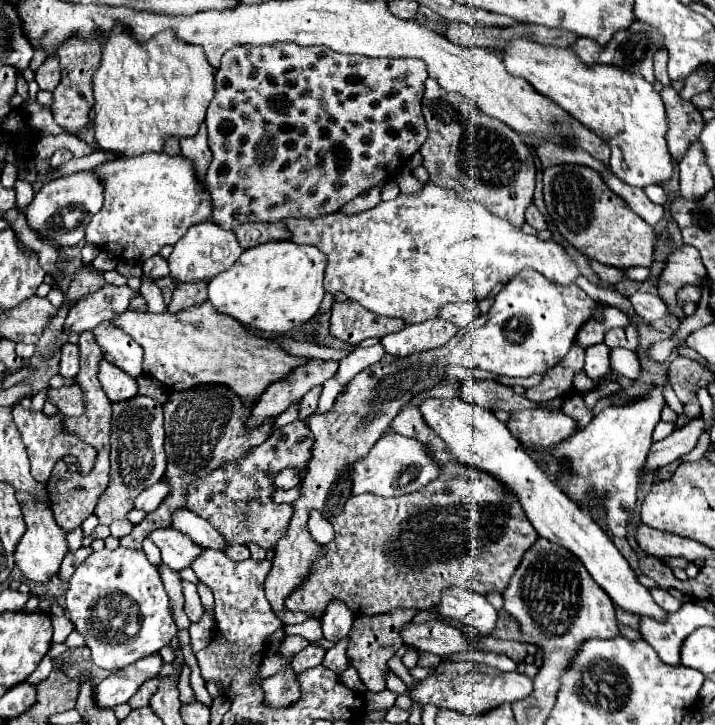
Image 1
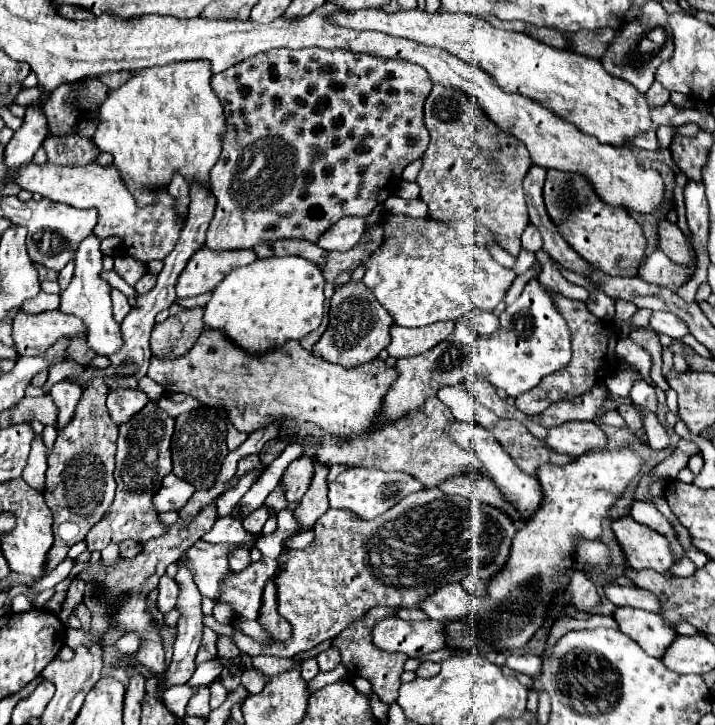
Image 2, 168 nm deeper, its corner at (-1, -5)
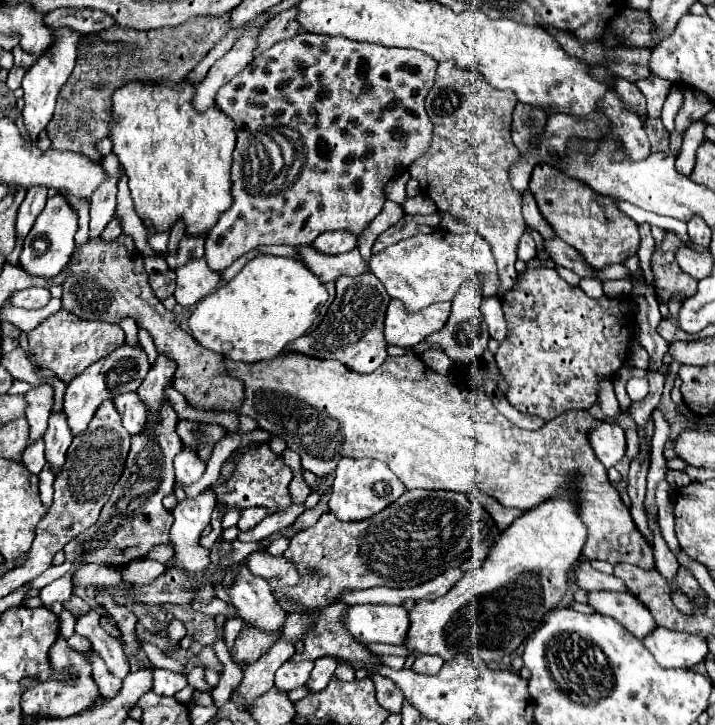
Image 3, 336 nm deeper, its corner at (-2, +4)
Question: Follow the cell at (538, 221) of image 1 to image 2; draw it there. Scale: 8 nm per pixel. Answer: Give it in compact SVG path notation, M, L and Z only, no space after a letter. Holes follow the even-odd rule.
M529 223L527 229L525 229L525 233L523 233L523 237L521 237L521 243L523 243L525 249L529 249L529 251L533 251L533 253L539 251L539 249L543 247L543 239L541 239L539 229Z

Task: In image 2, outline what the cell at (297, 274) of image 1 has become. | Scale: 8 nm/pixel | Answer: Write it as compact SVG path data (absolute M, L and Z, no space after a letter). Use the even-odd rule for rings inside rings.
M285 255L285 257L267 257L257 259L251 265L237 267L235 271L227 273L225 279L213 289L209 303L205 305L205 327L209 329L221 329L229 339L235 339L235 343L251 353L269 351L271 347L285 343L287 339L301 339L307 333L315 331L323 319L323 287L325 279L319 267L311 263L309 259L303 259L299 255Z

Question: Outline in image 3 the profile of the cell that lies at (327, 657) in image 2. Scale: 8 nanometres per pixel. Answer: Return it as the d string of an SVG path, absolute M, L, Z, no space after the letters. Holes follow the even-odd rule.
M324 656L324 658L316 660L314 670L310 674L310 680L306 682L310 694L324 690L328 686L328 682L330 682L334 670L336 670L336 658L334 656Z

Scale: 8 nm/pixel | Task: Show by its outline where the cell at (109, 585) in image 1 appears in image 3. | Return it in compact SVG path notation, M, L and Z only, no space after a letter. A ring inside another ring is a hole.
M156 668L156 670L154 670L154 690L156 690L156 694L174 696L174 694L180 692L184 686L188 686L184 674L176 674L176 672L162 670L162 668Z

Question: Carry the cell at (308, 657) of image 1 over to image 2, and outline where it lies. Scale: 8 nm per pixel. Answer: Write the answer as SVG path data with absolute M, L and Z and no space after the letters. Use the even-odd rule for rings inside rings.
M309 657L309 659L305 659L305 661L301 663L301 677L303 677L305 681L313 679L317 673L319 673L319 667L317 667L317 663L315 663L313 657Z

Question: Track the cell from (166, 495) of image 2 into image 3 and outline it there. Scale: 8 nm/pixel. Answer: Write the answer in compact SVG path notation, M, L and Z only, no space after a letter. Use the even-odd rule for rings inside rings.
M182 450L174 458L174 470L176 470L176 484L188 486L192 482L198 482L206 470L206 462L196 454L196 450Z

